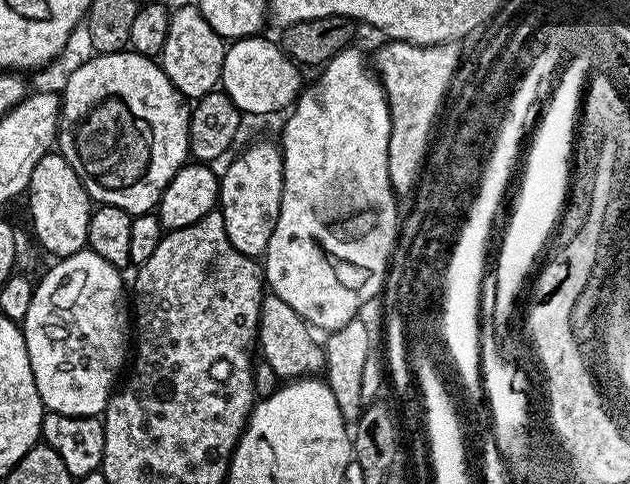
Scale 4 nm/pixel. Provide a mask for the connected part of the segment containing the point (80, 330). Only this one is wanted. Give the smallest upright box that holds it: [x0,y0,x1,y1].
[20,248,132,418]

